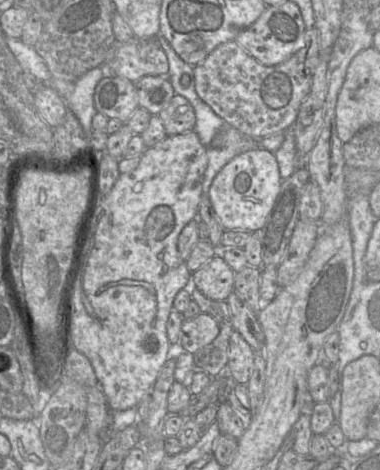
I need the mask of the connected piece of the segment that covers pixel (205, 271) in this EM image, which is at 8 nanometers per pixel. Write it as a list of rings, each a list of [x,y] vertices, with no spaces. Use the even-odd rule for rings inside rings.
[[[221,254],[214,256],[192,276],[196,288],[210,300],[226,301],[234,291],[235,271]]]

